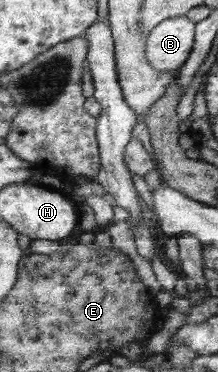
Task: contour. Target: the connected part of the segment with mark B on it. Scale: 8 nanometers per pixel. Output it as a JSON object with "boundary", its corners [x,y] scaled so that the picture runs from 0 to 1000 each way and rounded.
{"boundary":[[[826,43],[752,54],[679,94],[674,153],[679,164],[743,194],[798,194],[807,204],[830,183],[858,172],[894,132],[904,62],[862,43]]]}

